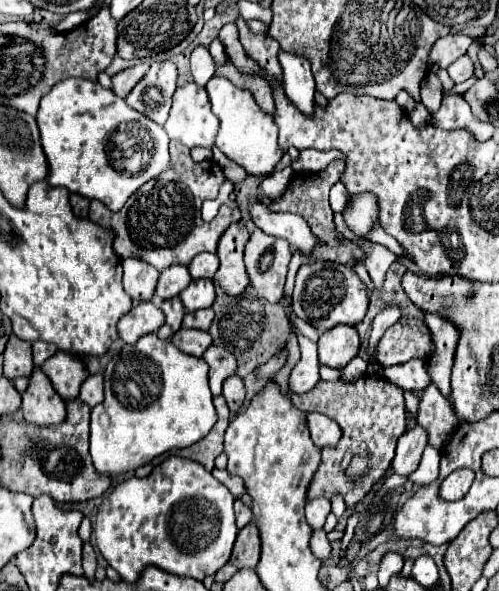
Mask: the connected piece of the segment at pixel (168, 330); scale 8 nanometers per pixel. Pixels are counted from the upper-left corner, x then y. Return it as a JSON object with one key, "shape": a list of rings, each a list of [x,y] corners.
{"shape":[[[175,297],[175,299],[163,301],[161,309],[165,313],[165,323],[159,327],[157,335],[161,339],[169,339],[169,337],[173,337],[181,329],[181,321],[183,321],[183,315],[185,315],[185,307],[179,301],[179,297]]]}

